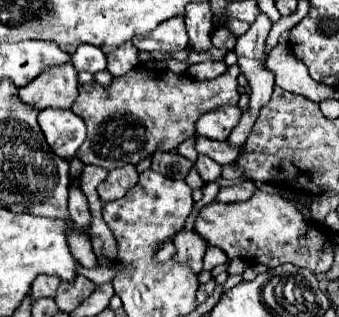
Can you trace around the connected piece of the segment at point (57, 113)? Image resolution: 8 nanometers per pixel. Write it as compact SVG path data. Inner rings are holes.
M47 109L39 113L39 127L49 143L49 147L65 157L71 159L77 149L81 147L85 135L87 135L87 127L83 123L83 119L79 119L73 111L69 109Z

